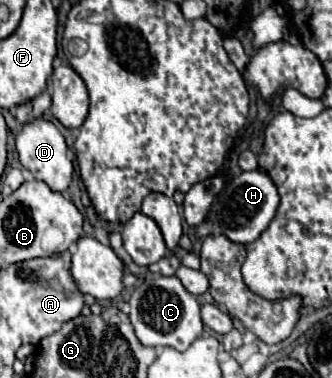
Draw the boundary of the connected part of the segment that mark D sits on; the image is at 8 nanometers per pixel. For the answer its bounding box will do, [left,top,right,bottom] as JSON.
[17,120,73,192]

